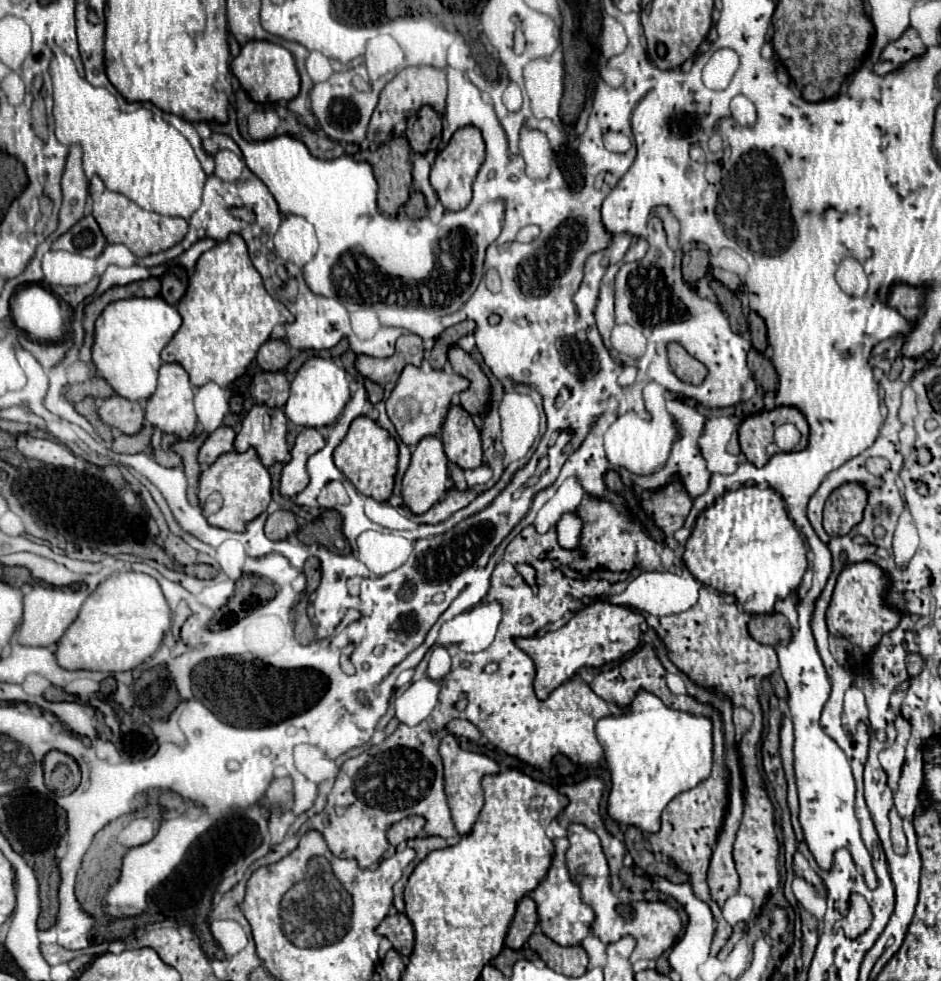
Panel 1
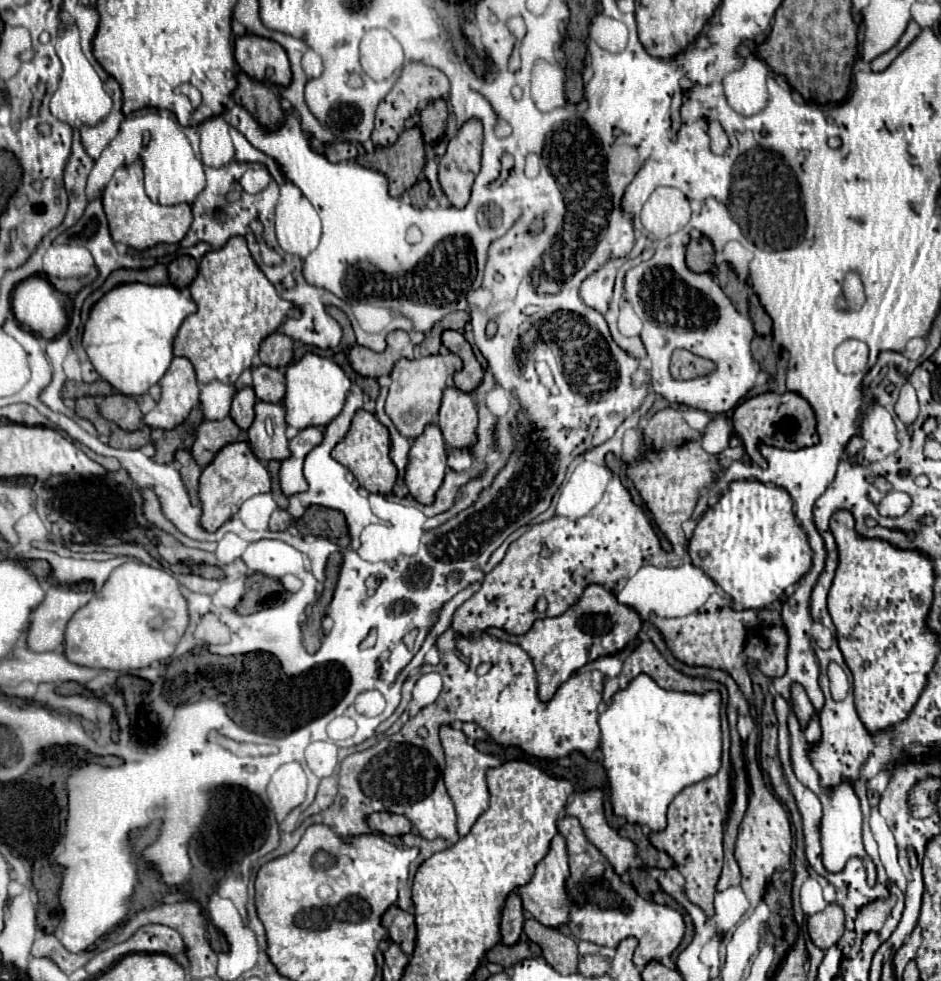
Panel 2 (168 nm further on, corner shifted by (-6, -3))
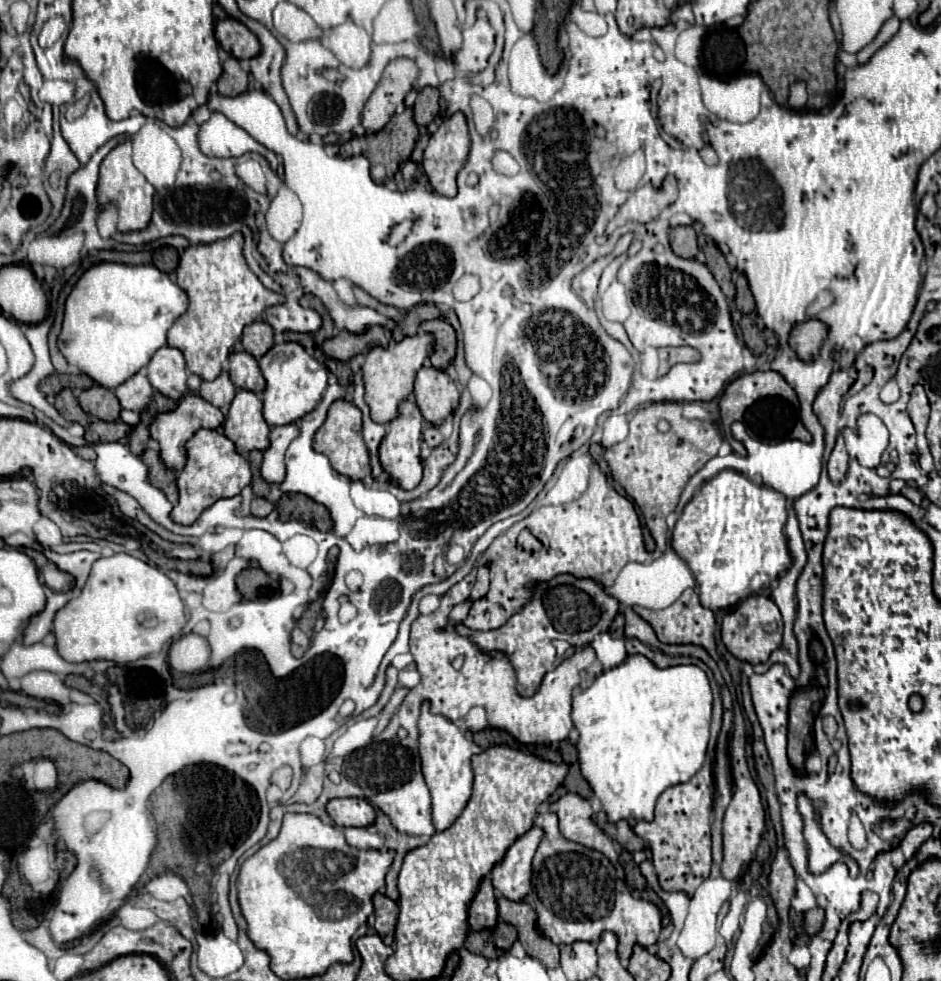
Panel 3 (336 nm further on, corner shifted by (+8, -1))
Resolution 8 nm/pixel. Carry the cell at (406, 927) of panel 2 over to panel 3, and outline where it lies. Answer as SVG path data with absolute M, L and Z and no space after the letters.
M379 892L377 896L373 896L373 906L375 906L375 930L381 936L381 940L391 946L395 942L395 922L397 922L399 906L395 900Z

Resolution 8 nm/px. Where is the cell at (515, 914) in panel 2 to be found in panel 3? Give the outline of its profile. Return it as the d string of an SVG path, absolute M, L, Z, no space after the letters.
M487 874L481 880L479 890L477 890L475 898L469 904L467 924L473 930L483 930L483 928L493 928L495 922L497 922L497 898L493 894L491 876Z

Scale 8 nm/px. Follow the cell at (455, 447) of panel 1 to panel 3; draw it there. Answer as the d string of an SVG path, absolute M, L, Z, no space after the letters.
M423 366L415 376L415 402L425 420L441 424L459 404L459 388L445 370Z

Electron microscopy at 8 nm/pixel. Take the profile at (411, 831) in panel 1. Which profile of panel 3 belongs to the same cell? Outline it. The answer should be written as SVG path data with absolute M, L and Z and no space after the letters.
M333 798L327 802L327 814L337 826L371 826L375 820L375 808L369 800L361 798Z

